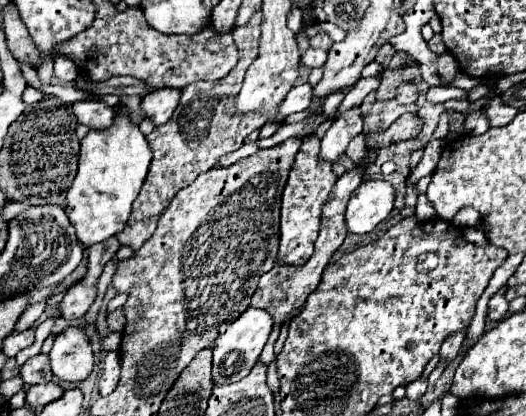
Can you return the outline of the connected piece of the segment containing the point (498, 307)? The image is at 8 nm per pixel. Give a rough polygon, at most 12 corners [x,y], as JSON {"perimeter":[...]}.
{"perimeter":[[502,287],[488,303],[488,319],[502,319],[508,311]]}

